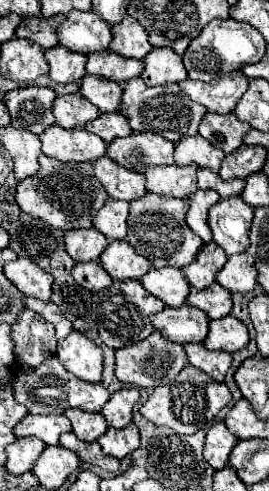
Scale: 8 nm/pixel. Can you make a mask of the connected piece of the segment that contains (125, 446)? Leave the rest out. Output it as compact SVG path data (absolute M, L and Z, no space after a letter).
M128 423L122 429L108 427L108 431L98 439L98 443L106 455L124 459L128 453L132 453L140 447L140 435L138 435L136 425Z

